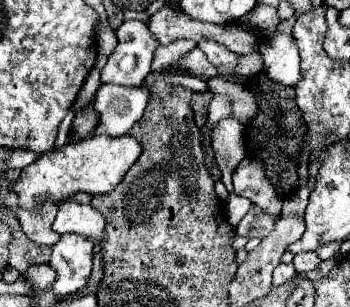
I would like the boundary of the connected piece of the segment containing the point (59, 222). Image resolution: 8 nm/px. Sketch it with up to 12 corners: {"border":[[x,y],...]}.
{"border":[[64,200],[54,232],[76,232],[100,242],[104,216],[90,204]]}

